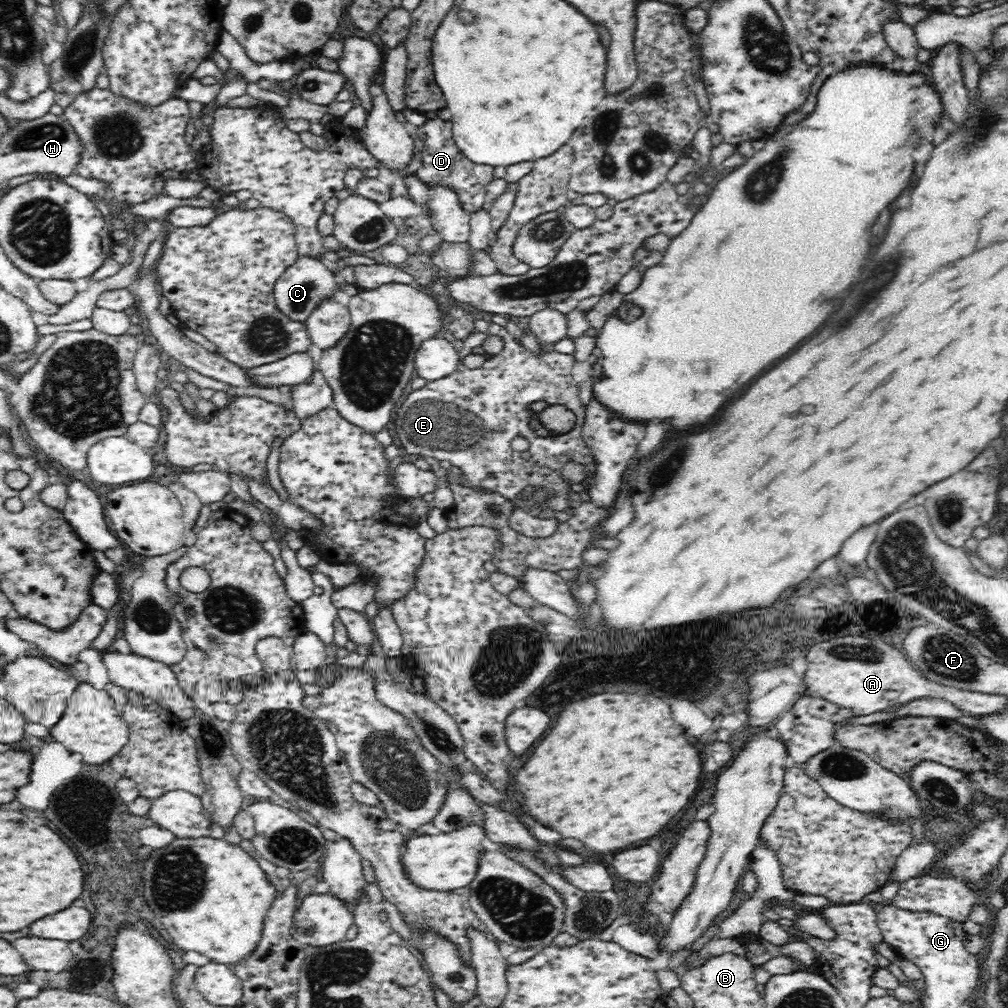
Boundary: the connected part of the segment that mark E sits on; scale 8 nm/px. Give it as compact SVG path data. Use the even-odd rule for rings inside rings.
M492 322L488 326L487 332L477 332L466 336L462 340L463 346L459 350L460 362L448 376L437 378L433 381L426 381L426 384L418 390L410 392L402 406L394 414L394 438L400 440L401 451L412 456L425 458L436 458L436 460L448 460L451 466L461 468L468 480L472 480L472 487L480 490L490 490L514 500L519 492L527 486L541 487L546 484L560 484L556 480L556 475L550 478L550 474L558 474L564 468L566 462L574 460L578 464L588 464L593 462L592 451L586 446L582 438L582 427L585 422L586 410L584 402L580 400L579 386L574 381L572 368L576 364L574 354L560 354L552 348L543 348L543 355L536 357L532 355L520 342L508 333L505 327ZM496 335L505 341L505 349L491 359L486 359L479 368L468 368L464 365L463 358L475 351L480 351L482 342L487 336ZM536 401L546 401L549 405L566 406L575 412L577 422L575 428L568 432L567 436L540 438L527 427L529 418L530 404ZM515 436L524 436L529 440L529 450L517 452L510 449L510 442ZM494 472L495 477L487 479L486 473Z

